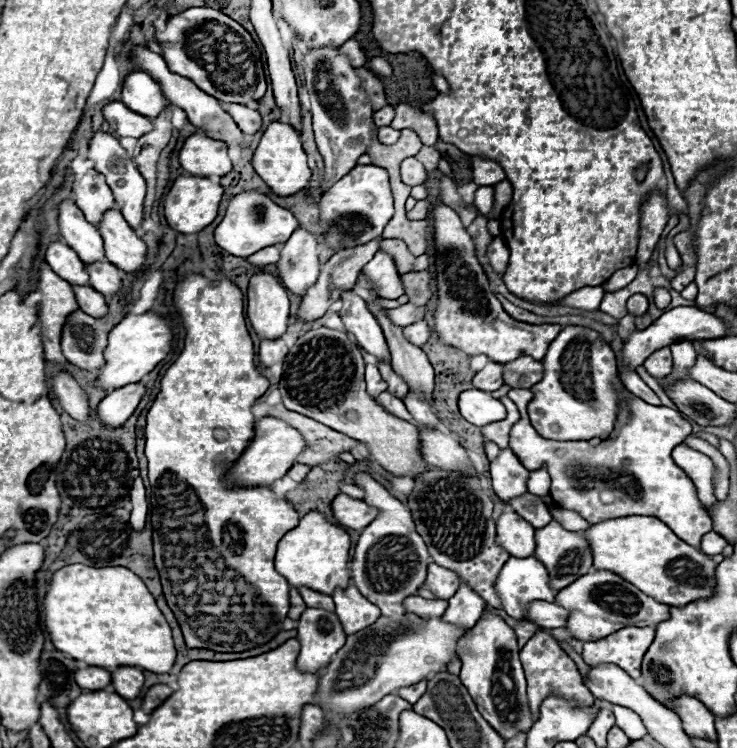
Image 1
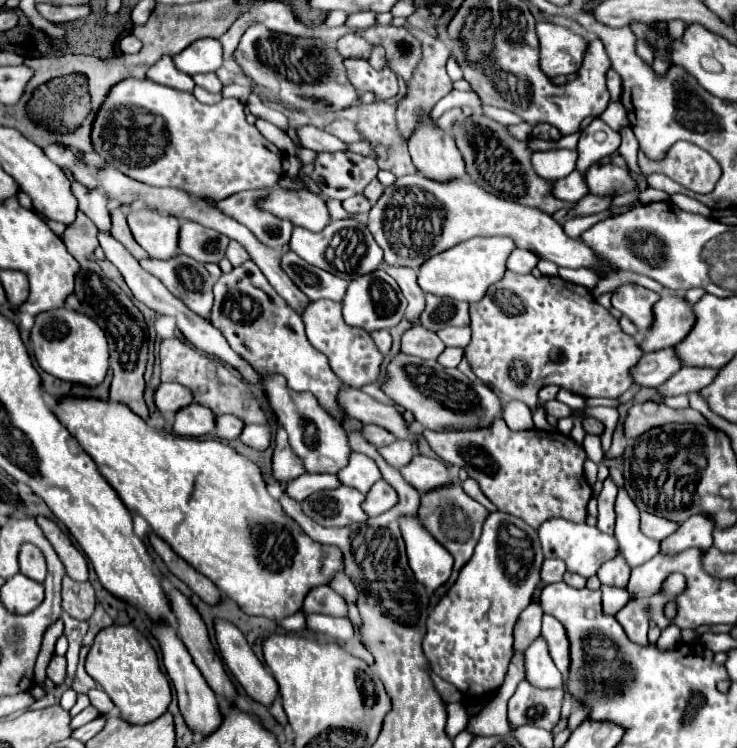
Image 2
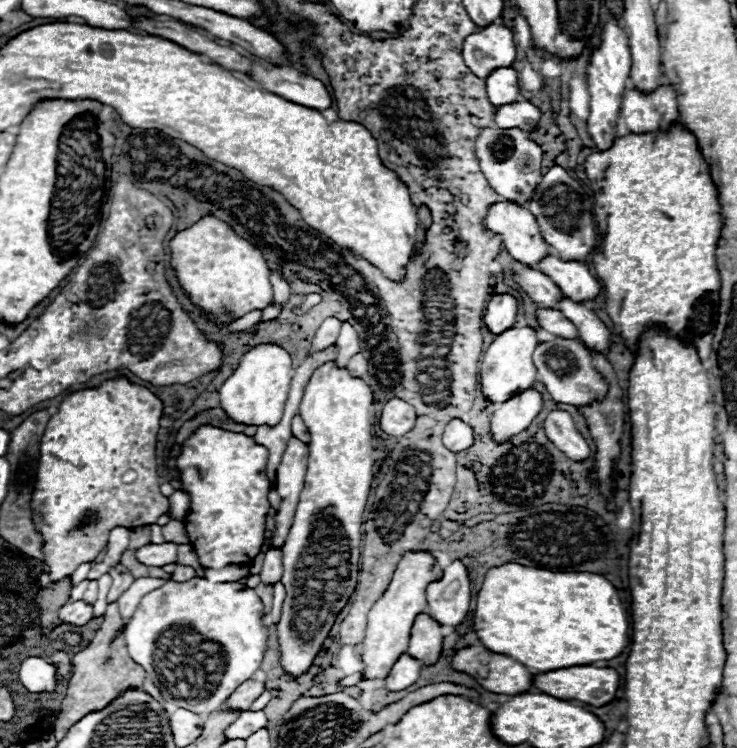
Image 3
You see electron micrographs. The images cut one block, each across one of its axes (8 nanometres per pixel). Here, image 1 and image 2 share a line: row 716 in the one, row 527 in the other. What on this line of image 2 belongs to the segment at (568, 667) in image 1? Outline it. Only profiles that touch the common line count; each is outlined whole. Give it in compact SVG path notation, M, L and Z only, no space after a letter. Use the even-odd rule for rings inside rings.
M500 416L488 428L448 432L422 430L422 436L444 462L464 468L468 476L480 484L482 492L498 506L498 510L522 518L524 522L528 522L528 526L540 528L540 524L552 516L568 518L570 522L586 522L586 504L592 496L592 488L584 476L584 462L588 460L588 454L570 436L560 434L558 430L544 432L536 428L514 432L506 426L506 422Z

